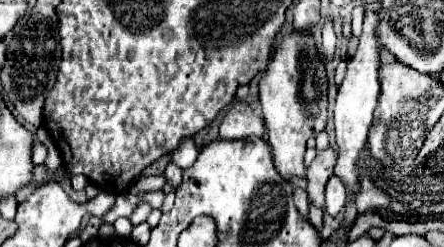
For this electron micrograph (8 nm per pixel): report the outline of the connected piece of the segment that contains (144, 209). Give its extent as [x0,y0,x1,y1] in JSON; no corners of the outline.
[129,202,152,228]

